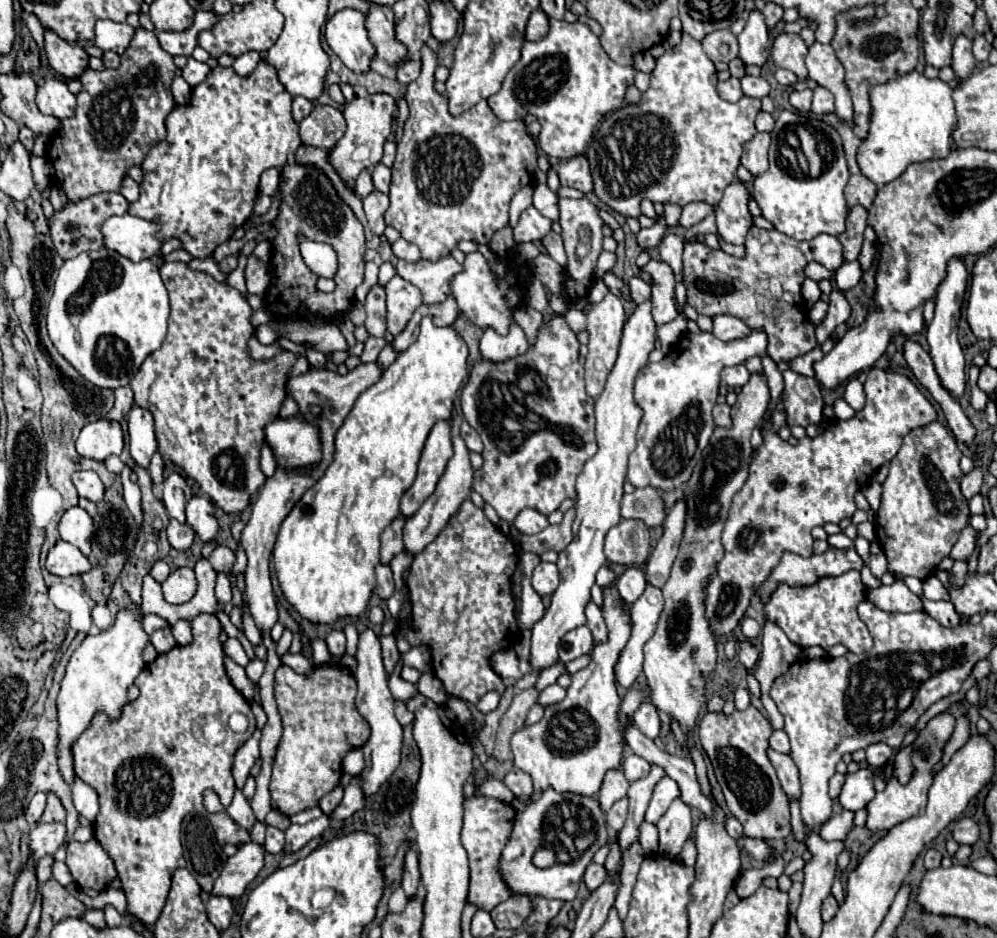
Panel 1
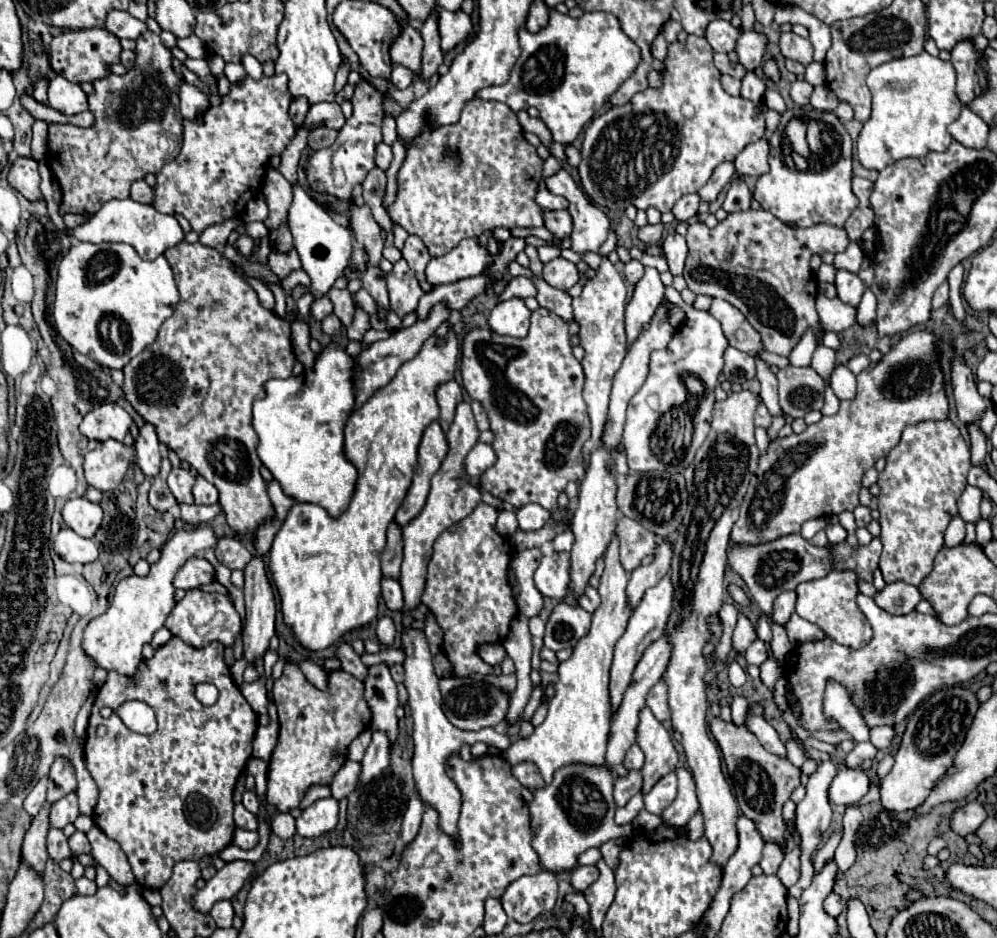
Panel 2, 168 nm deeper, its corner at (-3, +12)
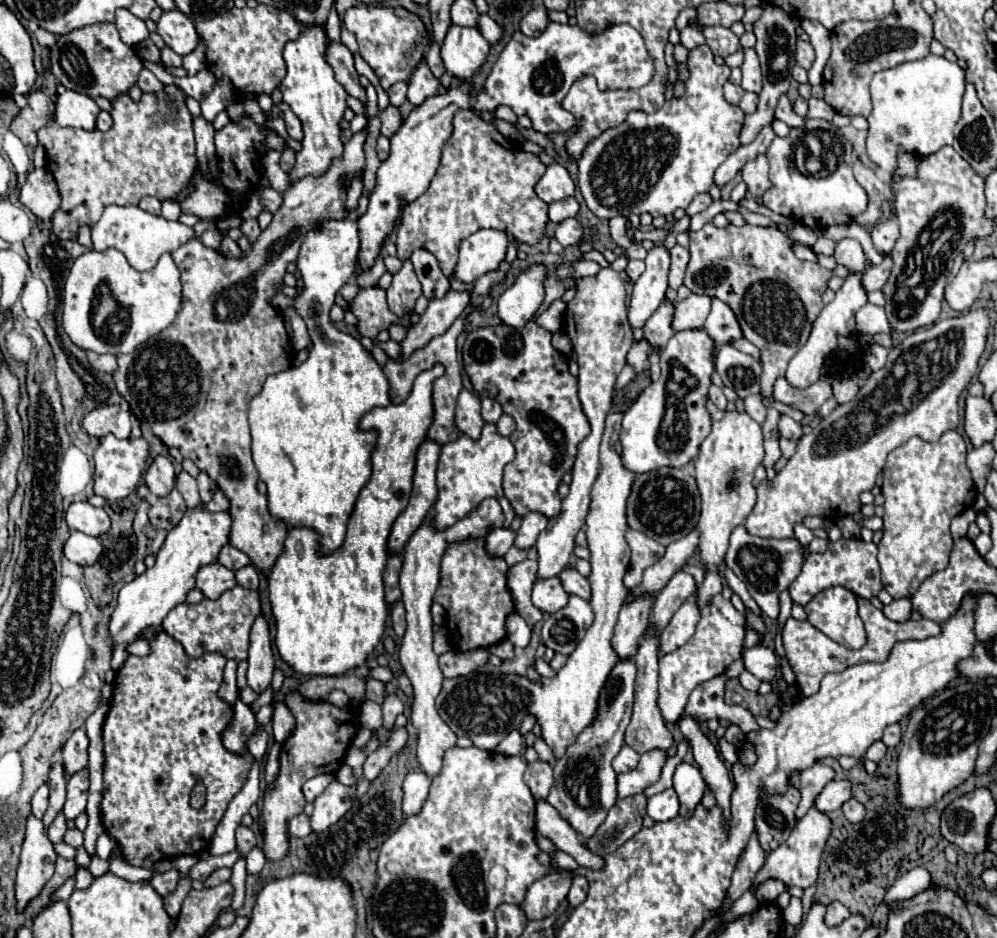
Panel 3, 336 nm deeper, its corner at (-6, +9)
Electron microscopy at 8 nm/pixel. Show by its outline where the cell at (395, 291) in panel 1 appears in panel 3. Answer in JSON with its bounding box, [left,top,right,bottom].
[386,259,422,315]

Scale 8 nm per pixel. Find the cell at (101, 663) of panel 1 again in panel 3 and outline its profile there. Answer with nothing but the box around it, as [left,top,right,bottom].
[110,507,230,671]

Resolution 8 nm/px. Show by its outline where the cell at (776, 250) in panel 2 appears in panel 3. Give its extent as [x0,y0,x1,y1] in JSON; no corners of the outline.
[684,223,850,397]

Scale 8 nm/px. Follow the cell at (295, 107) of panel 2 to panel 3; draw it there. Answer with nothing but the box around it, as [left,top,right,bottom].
[280,103,304,141]

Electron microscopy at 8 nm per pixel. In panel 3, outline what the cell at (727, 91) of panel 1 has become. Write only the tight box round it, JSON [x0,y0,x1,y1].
[724,81,744,105]

